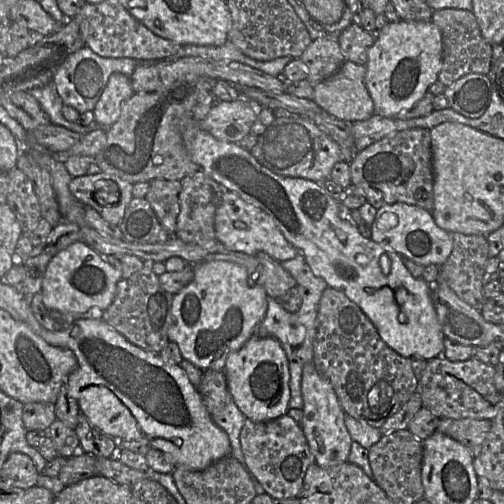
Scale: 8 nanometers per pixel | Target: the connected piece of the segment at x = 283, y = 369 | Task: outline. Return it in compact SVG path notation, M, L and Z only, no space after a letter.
M254 334L239 350L228 355L223 372L233 401L247 419L264 422L287 414L290 372L286 353L277 339Z

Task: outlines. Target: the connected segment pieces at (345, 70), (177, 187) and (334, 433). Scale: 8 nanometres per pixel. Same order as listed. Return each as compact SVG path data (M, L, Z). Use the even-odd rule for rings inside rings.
M345 61L330 78L316 84L313 100L329 114L345 121L367 120L374 114L374 103L365 84L366 65Z
M155 179L150 182L150 189L146 195L158 220L171 236L174 236L180 212L181 187L179 180Z
M314 362L303 368L301 393L303 417L300 426L315 462L321 467L331 467L348 461L353 440L345 425L345 412L332 385L319 373Z

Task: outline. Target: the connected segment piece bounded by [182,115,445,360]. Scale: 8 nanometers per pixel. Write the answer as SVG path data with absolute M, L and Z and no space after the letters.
M191 115L183 125L182 138L191 157L201 170L225 189L236 193L250 205L267 213L287 241L299 250L313 274L326 281L329 287L344 293L369 318L383 341L398 354L430 360L443 356L445 335L438 321L432 295L433 285L422 278L415 278L402 262L402 257L391 249L365 238L358 228L339 216L340 203L334 200L314 181L304 178L285 177L273 173L261 165L239 143L216 139L200 127Z

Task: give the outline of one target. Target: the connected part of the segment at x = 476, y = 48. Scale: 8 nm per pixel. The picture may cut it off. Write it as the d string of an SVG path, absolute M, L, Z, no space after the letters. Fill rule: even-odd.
M452 8L435 10L431 21L440 29L443 40L443 62L437 81L449 86L467 74L488 75L490 73L492 45L484 39L472 11Z

